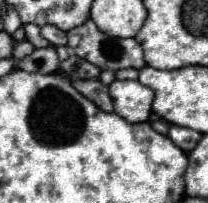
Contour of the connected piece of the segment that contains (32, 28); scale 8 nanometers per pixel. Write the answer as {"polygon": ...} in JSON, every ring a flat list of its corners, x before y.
{"polygon":[[24,24,22,28,24,28,24,32,26,32,26,38,28,38,36,48,46,48,46,46,50,46,50,42,40,36,40,28,38,28,36,24]]}

